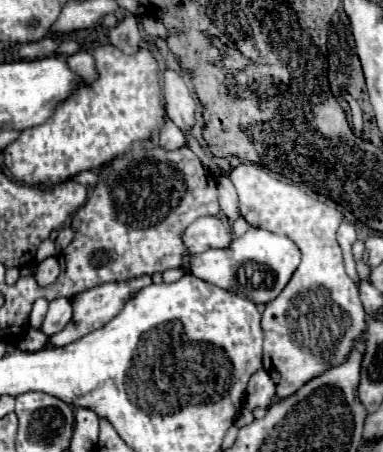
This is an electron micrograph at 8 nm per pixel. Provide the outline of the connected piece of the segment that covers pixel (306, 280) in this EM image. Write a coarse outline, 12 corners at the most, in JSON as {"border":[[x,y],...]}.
{"border":[[255,163],[245,221],[301,251],[265,305],[263,365],[285,399],[367,327],[324,196]]}

